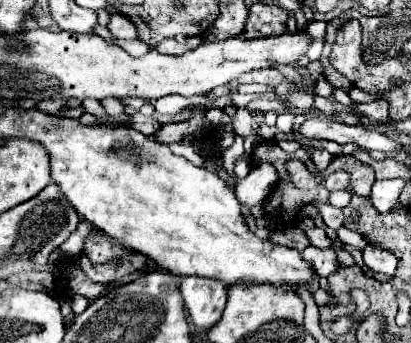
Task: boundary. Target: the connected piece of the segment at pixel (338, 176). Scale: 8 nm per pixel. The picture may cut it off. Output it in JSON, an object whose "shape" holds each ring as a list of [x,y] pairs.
{"shape":[[[334,171],[326,179],[326,187],[328,189],[344,189],[344,191],[350,191],[350,177],[348,177],[348,173],[346,171]]]}

